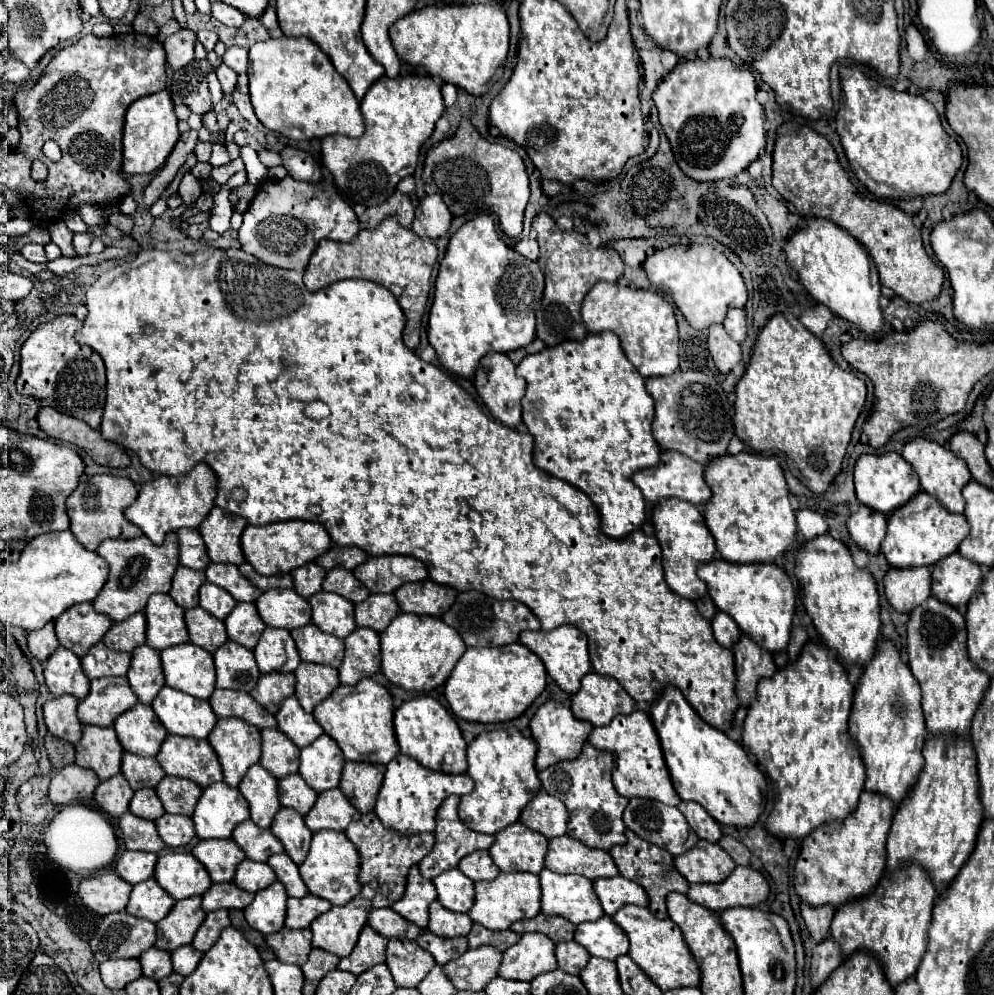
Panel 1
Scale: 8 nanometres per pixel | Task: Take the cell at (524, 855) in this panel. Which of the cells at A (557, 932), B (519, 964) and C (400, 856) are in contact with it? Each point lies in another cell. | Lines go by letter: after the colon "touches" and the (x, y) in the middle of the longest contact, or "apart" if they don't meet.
A: apart
B: apart
C: apart

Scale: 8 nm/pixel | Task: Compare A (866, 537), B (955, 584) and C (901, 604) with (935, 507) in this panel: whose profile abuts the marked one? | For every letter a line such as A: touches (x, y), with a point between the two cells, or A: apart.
A: touches (885, 533)
B: touches (943, 557)
C: touches (909, 567)

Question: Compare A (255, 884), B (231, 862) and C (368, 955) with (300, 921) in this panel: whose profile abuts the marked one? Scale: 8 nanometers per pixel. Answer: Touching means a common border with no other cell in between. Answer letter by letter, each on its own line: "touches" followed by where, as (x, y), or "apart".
A: apart
B: apart
C: apart

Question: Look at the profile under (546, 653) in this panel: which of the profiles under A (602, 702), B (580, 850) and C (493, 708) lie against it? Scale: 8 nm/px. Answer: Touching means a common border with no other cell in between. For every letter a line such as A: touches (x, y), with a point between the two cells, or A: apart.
A: touches (580, 683)
B: apart
C: touches (537, 656)

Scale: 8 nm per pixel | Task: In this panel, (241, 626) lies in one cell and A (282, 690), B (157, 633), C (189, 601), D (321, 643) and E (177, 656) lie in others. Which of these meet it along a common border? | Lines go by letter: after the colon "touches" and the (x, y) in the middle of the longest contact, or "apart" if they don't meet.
A: apart
B: apart
C: apart
D: apart
E: apart

